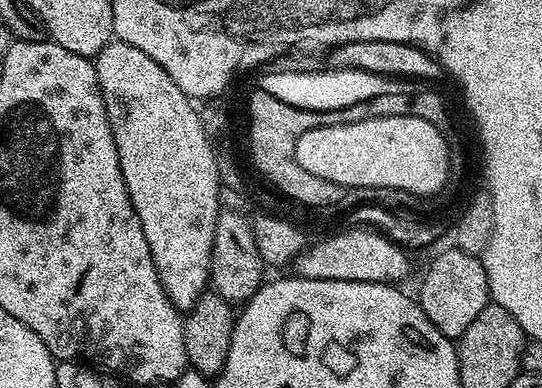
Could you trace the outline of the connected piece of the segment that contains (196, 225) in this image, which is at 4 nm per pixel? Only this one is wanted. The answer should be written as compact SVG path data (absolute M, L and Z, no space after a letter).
M109 42L95 56L95 66L103 105L107 109L119 153L119 165L123 169L123 181L127 185L131 205L143 225L143 237L147 237L147 249L151 249L157 276L174 307L182 313L188 312L210 286L211 249L217 216L223 207L221 179L217 176L215 157L209 138L205 136L198 108L194 100L185 95L171 77L167 77L163 65L151 61L151 57L147 57L143 49L135 49L135 45Z

